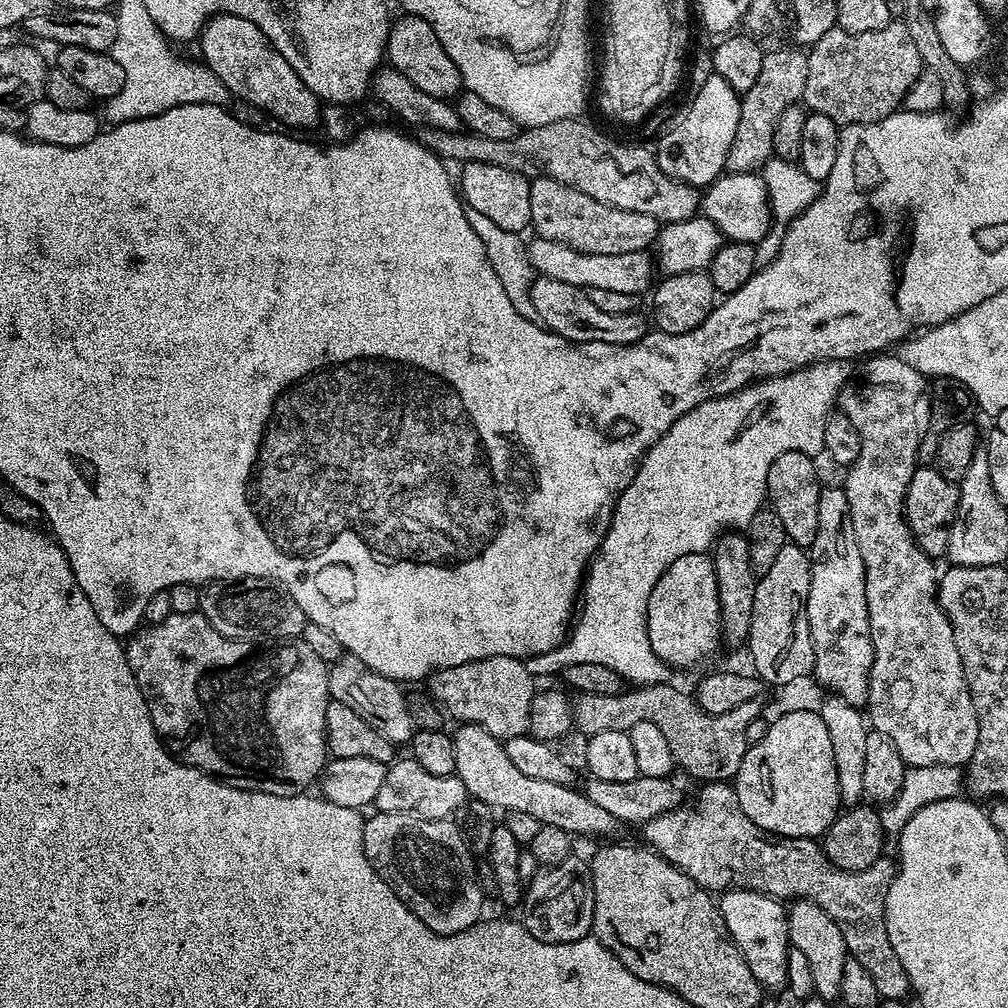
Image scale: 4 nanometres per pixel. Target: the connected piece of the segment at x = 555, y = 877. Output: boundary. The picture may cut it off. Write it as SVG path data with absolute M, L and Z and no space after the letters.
M569 858L553 868L541 867L535 878L527 881L522 896L522 923L527 932L538 938L538 942L574 942L591 933L594 922L592 869L585 861L583 864L576 859Z

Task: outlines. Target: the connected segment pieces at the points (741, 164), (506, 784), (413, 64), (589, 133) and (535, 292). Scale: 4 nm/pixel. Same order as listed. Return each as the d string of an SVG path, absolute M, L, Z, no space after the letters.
M796 46L791 47L765 51L762 70L758 70L756 81L749 84L743 93L738 130L728 155L728 172L756 172L773 159L775 124L787 107L801 99L806 84L808 52Z
M461 723L457 732L451 733L454 742L455 775L466 786L469 797L501 813L521 812L538 818L540 824L558 826L573 838L580 836L608 836L618 827L614 814L594 806L579 787L554 782L541 782L538 778L526 778L510 762L502 741L477 724Z
M400 14L400 17L391 21L388 29L388 47L386 60L391 67L398 69L418 90L432 95L433 98L442 98L451 101L460 96L462 81L458 66L454 66L454 58L442 50L442 42L438 42L438 34L424 21L421 16Z
M584 118L559 120L553 124L537 124L517 131L516 136L495 141L491 138L478 136L468 130L451 132L437 128L421 128L418 132L420 143L425 144L432 153L445 162L460 160L461 165L474 162L486 162L490 166L502 166L502 170L514 170L529 178L541 176L562 182L574 190L582 190L582 194L590 194L598 202L606 206L614 206L618 210L630 210L638 214L652 216L658 222L673 224L689 220L697 215L702 208L702 196L690 184L670 178L661 170L656 161L653 149L643 148L640 144L619 144L611 140L604 132L599 132L592 124L587 124Z
M537 275L532 281L530 302L534 302L535 319L550 332L557 332L562 338L575 340L577 344L586 342L606 342L607 344L637 344L646 334L644 320L636 310L626 314L606 314L590 302L587 291L575 288L566 282L554 282L554 278Z

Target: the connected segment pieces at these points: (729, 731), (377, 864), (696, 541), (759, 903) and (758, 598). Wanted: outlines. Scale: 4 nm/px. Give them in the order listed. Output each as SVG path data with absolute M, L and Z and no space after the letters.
M648 684L645 688L625 690L618 694L584 694L579 693L572 700L572 718L574 728L582 734L590 737L594 734L603 734L605 730L618 730L628 733L637 722L654 722L662 734L666 734L666 742L670 746L670 754L674 754L676 768L679 771L689 772L699 782L728 782L735 777L736 772L742 766L742 758L750 747L746 738L746 730L750 722L761 719L759 699L750 702L742 702L742 706L734 706L726 714L706 714L706 710L699 708L695 699L688 696L680 688L672 684Z
M373 811L364 821L364 849L370 866L398 894L402 903L430 930L443 936L479 924L484 892L476 877L474 853L451 819L423 820L411 814Z
M819 360L817 364L808 364L804 368L799 368L793 372L783 372L781 376L774 376L770 380L757 380L755 384L749 384L748 387L738 390L729 396L719 396L713 400L702 402L694 406L682 418L678 418L654 442L654 446L644 455L630 486L624 488L624 492L616 497L616 505L612 511L612 521L602 538L600 548L592 557L591 564L588 565L588 571L582 581L582 599L578 604L578 615L571 625L570 631L564 641L554 650L544 652L541 656L527 657L526 663L529 672L539 673L539 668L556 668L563 670L566 666L574 666L578 662L588 662L590 659L611 660L610 658L654 658L650 638L648 637L648 599L662 574L674 562L674 558L682 558L682 554L698 554L699 552L707 553L715 544L717 536L725 530L744 530L747 529L748 523L754 518L754 514L759 508L765 507L768 487L766 486L766 474L770 474L770 465L774 463L774 458L778 454L786 454L790 450L798 450L802 454L816 458L824 452L824 439L826 438L826 422L837 407L840 399L840 392L844 385L850 379L850 372L847 372L845 365L838 360Z
M731 887L721 896L724 897L719 897L718 903L722 922L726 922L726 930L730 934L730 938L746 958L746 966L750 966L750 974L754 974L760 987L769 993L783 993L788 986L786 962L790 947L788 913L785 905L772 896L745 888Z
M791 542L784 545L774 566L759 577L754 590L754 614L746 641L755 675L765 685L792 684L812 672L814 650L806 618L812 562L809 553Z

